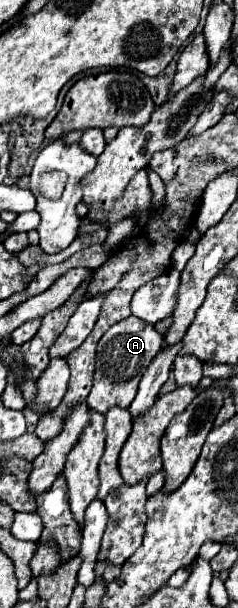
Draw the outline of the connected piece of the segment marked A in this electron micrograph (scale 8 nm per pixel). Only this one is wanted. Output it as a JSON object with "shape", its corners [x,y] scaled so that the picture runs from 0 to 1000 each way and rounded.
{"shape":[[[538,521],[496,535],[471,535],[412,564],[403,577],[403,613],[395,633],[370,650],[370,669],[445,679],[462,669],[538,669],[563,660],[563,646],[580,646],[580,620],[613,610],[613,600],[655,587],[681,574],[681,554],[664,544],[580,521]]]}

